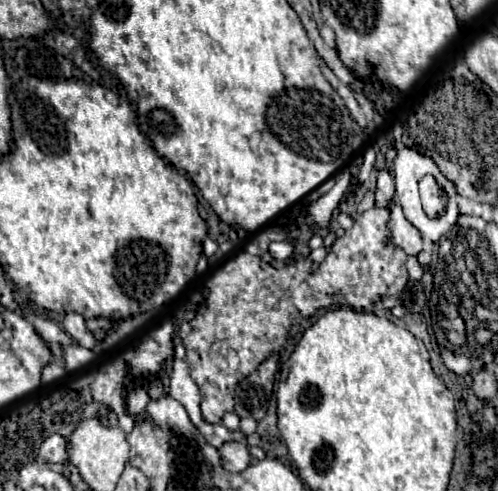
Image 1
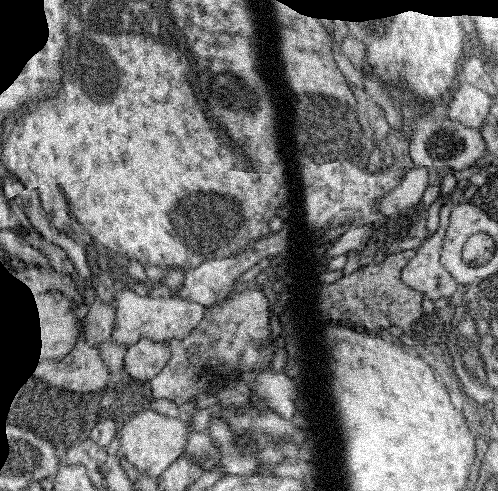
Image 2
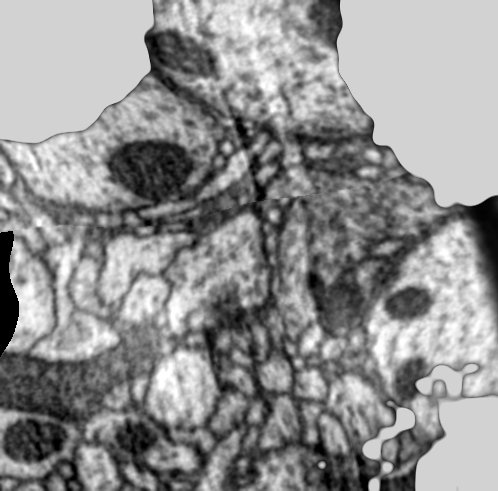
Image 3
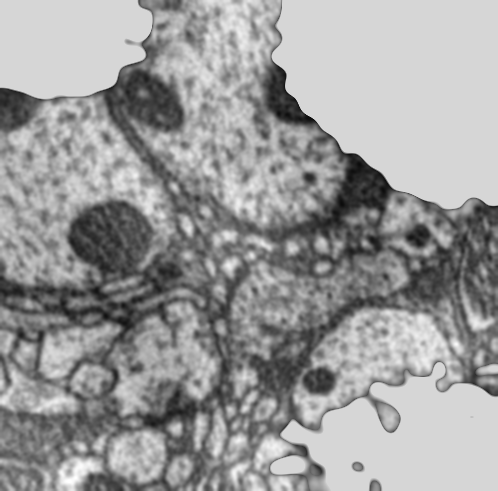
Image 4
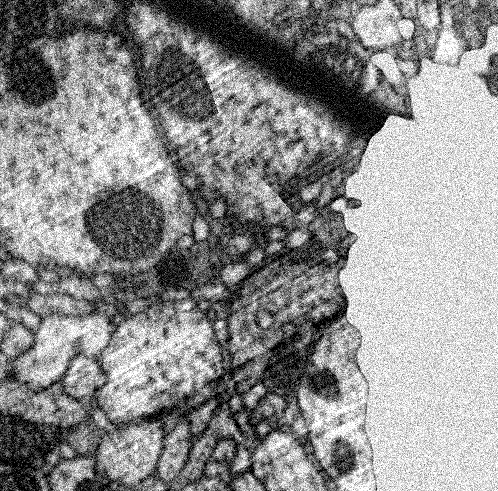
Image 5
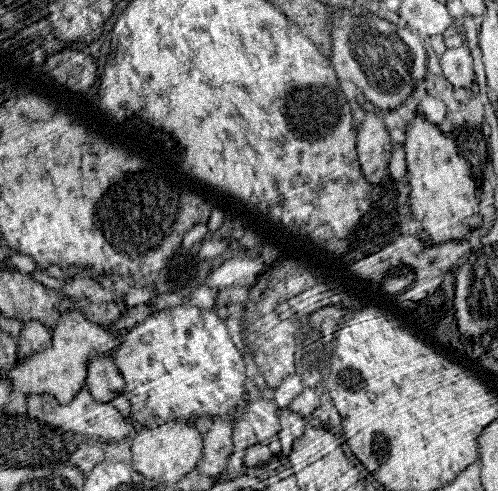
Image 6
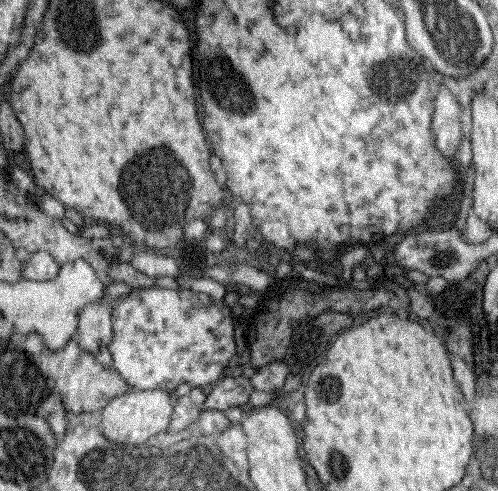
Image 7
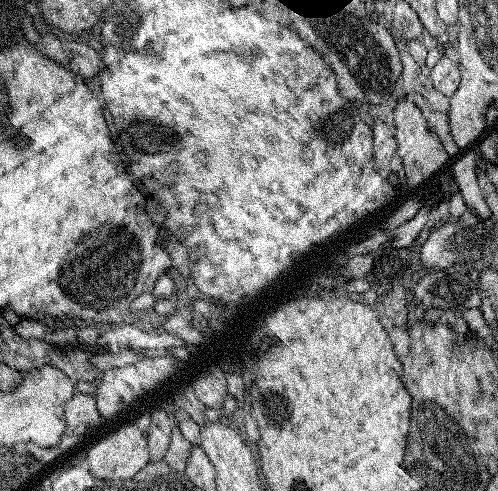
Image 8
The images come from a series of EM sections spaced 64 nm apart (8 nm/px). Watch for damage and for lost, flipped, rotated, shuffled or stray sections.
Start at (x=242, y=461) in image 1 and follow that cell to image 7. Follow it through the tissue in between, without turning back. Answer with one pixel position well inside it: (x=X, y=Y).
(x=212, y=422)

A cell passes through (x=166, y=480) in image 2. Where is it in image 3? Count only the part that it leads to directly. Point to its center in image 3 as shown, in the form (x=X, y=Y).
(x=234, y=405)

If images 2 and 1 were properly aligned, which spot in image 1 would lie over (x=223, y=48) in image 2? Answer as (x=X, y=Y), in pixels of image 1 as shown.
(x=153, y=84)

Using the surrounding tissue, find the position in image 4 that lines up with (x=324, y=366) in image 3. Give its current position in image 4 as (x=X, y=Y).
(x=255, y=429)

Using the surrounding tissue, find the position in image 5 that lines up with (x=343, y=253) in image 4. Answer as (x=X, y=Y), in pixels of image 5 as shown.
(x=331, y=194)

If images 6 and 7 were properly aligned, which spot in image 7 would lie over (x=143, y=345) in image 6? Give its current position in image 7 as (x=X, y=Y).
(x=144, y=311)

